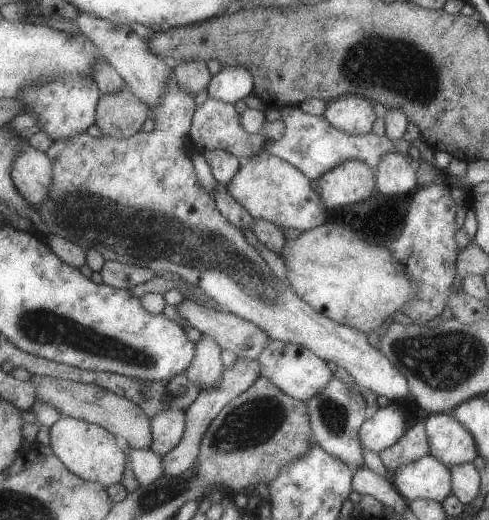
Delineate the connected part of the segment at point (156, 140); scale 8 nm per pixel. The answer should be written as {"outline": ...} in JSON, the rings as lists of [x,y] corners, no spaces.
{"outline":[[[172,73],[162,103],[156,107],[156,131],[150,133],[142,130],[132,139],[116,139],[104,135],[97,138],[84,133],[72,139],[55,141],[48,155],[55,161],[56,187],[50,193],[52,199],[41,203],[39,212],[43,224],[39,227],[43,231],[55,233],[82,245],[86,251],[98,249],[107,260],[136,267],[150,267],[164,277],[182,277],[208,291],[216,301],[226,307],[226,311],[259,325],[274,340],[302,344],[315,351],[320,359],[346,369],[362,389],[370,389],[391,402],[406,399],[411,395],[409,381],[390,363],[386,355],[370,345],[367,335],[356,328],[328,319],[328,316],[316,311],[306,299],[302,299],[302,295],[298,295],[291,279],[282,280],[277,277],[262,253],[220,211],[210,191],[202,185],[202,181],[198,181],[198,171],[190,151],[191,142],[186,142],[186,138],[191,140],[197,107],[196,95],[188,93],[180,85],[178,76]]]}

